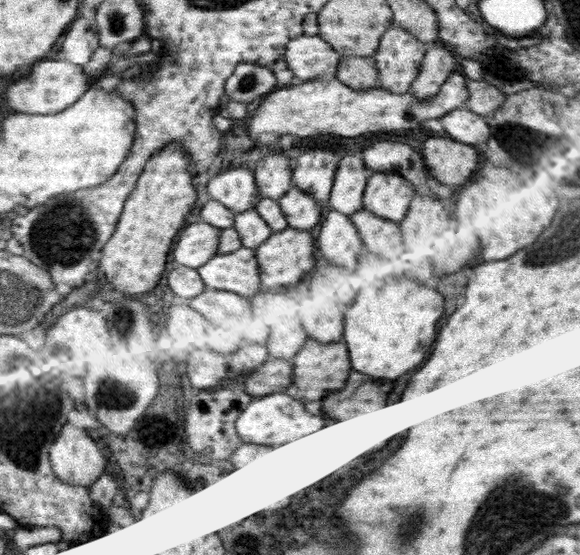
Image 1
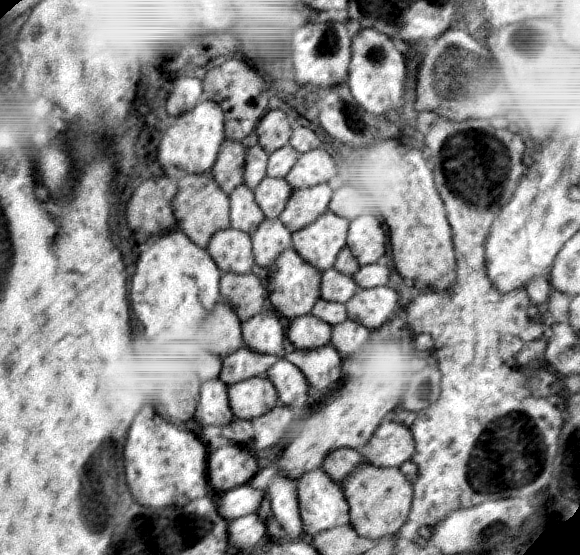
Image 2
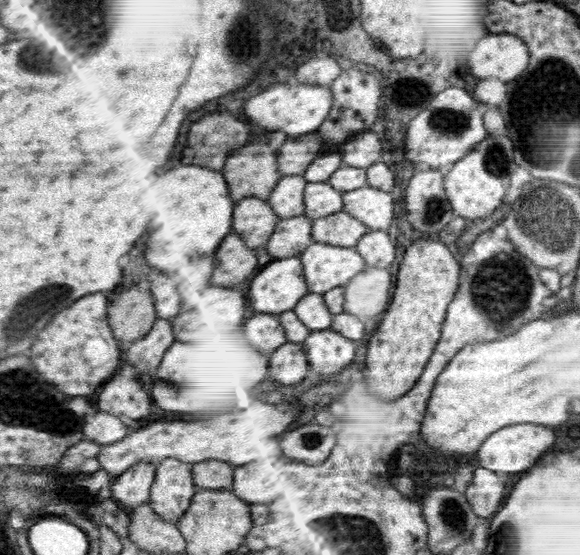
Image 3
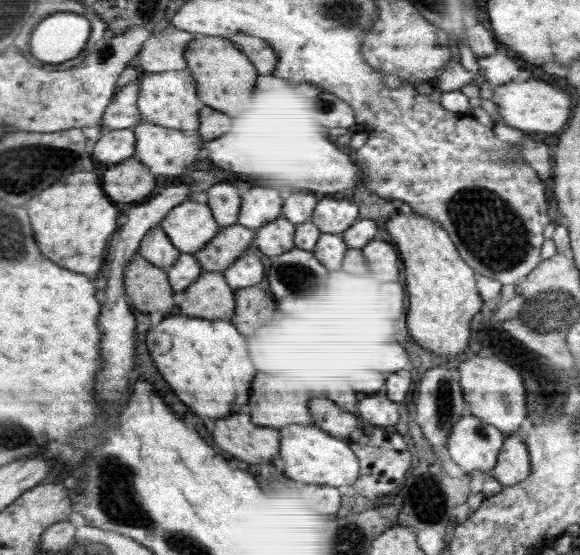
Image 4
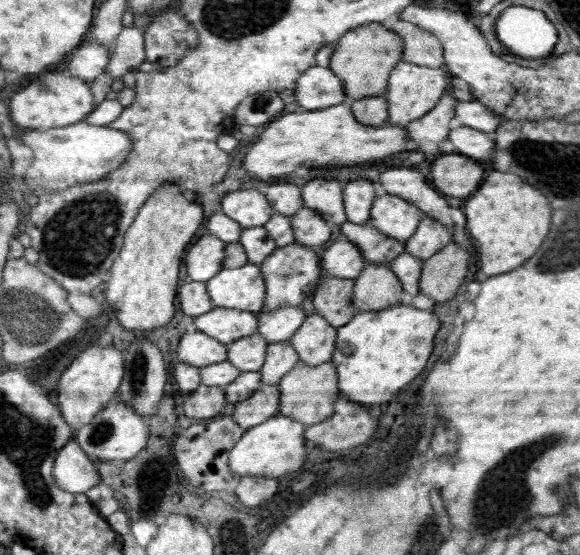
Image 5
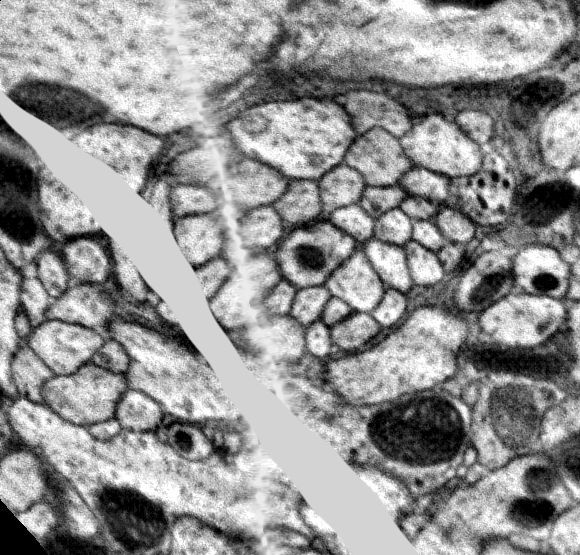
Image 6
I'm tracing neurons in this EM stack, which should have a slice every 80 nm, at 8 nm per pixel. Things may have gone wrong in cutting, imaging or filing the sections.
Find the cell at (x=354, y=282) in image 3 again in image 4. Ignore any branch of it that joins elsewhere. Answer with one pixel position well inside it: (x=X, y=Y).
(x=381, y=260)

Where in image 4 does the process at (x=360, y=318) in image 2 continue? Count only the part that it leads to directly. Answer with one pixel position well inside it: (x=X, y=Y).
(x=332, y=215)

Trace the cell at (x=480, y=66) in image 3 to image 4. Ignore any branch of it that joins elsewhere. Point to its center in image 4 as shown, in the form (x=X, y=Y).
(x=512, y=465)

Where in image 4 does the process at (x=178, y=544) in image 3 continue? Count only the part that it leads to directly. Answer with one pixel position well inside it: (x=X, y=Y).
(x=163, y=52)

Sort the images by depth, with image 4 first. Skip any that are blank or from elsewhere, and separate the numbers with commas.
4, 6, 5, 2, 1, 3

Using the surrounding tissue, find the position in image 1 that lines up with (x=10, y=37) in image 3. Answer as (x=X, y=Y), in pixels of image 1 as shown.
(x=579, y=531)

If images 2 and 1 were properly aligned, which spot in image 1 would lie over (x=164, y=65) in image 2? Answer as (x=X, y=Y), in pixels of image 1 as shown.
(x=261, y=539)

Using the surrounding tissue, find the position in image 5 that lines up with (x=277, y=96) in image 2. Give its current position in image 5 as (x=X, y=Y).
(x=181, y=423)

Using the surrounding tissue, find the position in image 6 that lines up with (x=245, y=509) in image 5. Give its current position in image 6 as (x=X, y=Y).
(x=494, y=123)

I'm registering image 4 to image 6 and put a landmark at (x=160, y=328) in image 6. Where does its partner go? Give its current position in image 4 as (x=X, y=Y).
(x=225, y=172)

